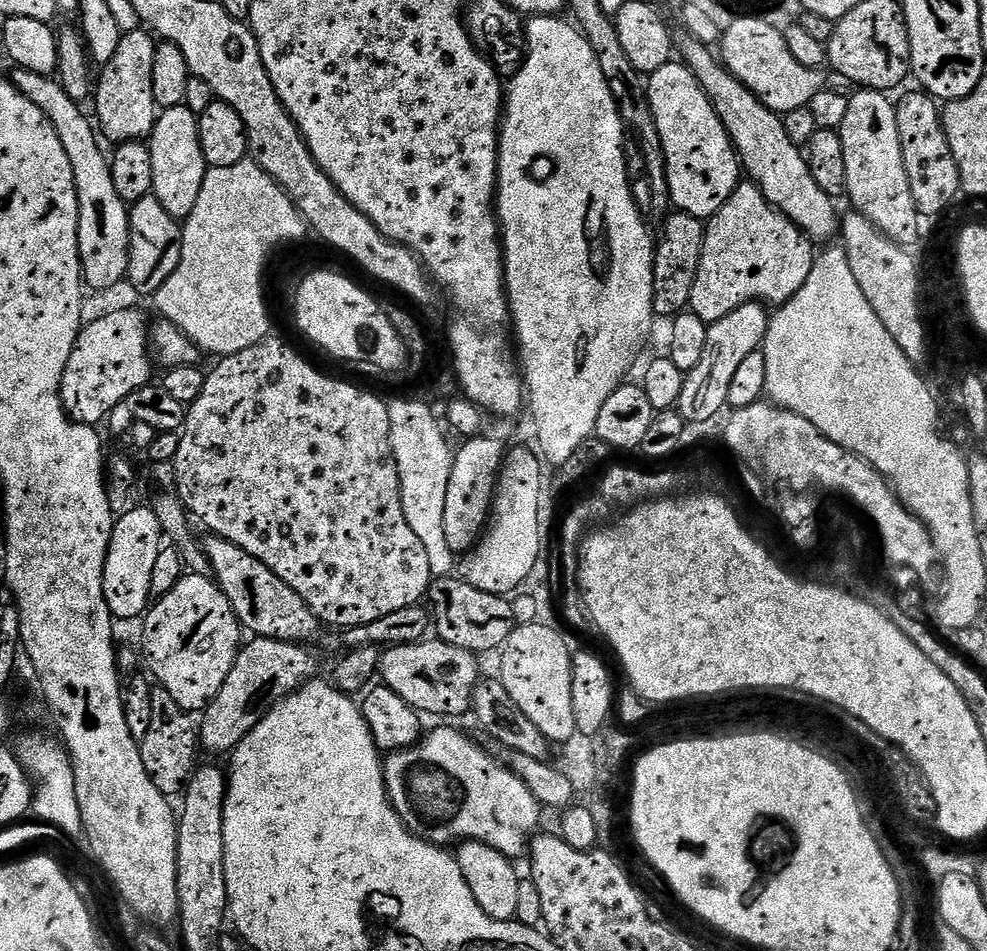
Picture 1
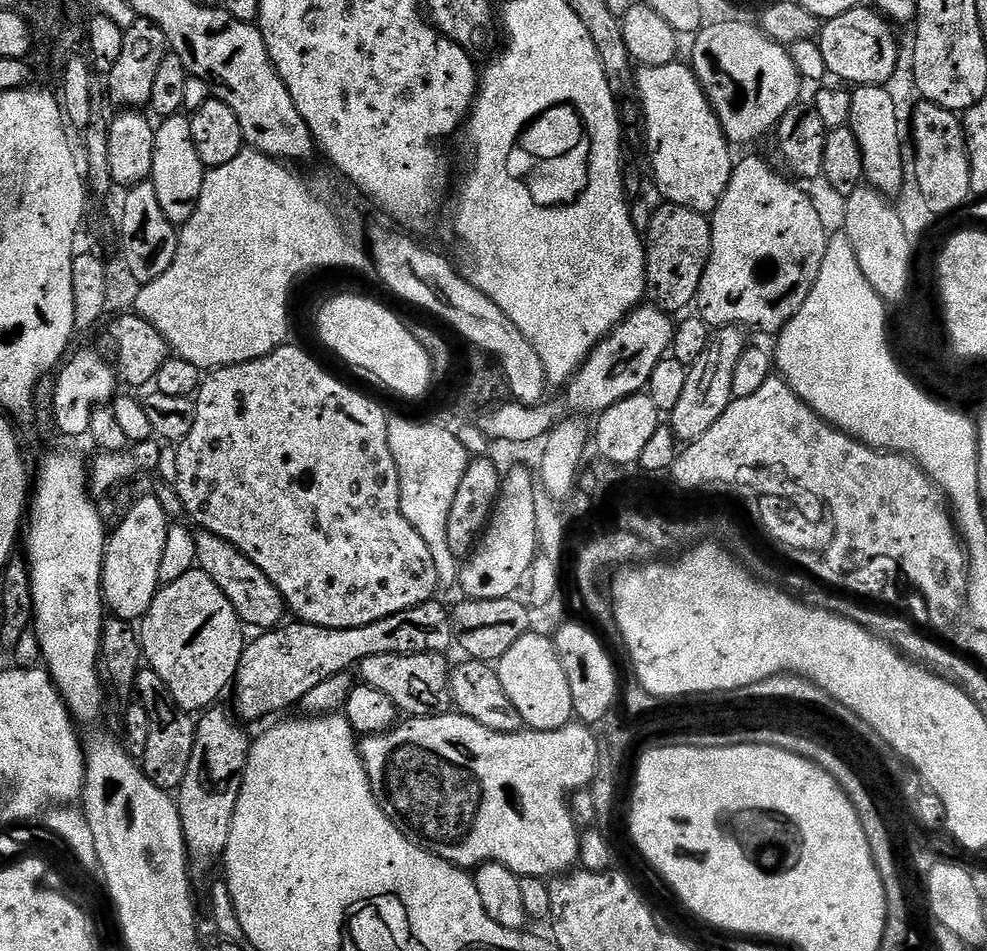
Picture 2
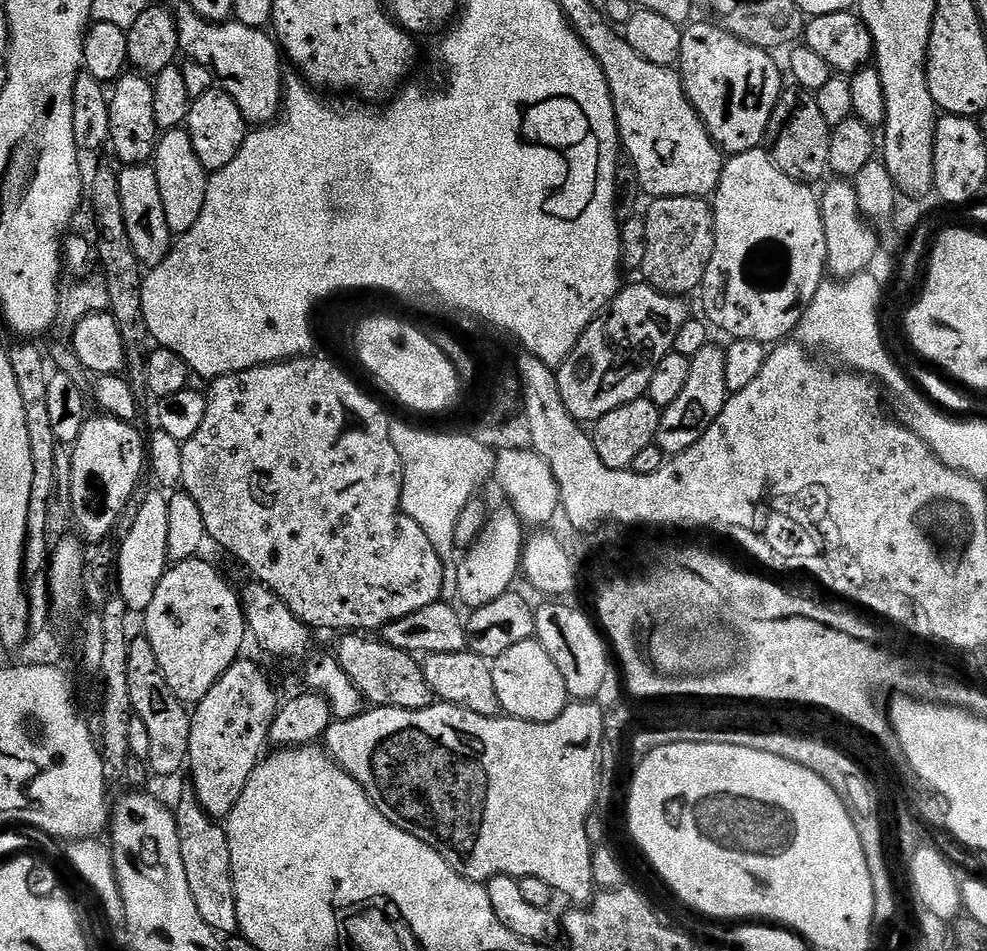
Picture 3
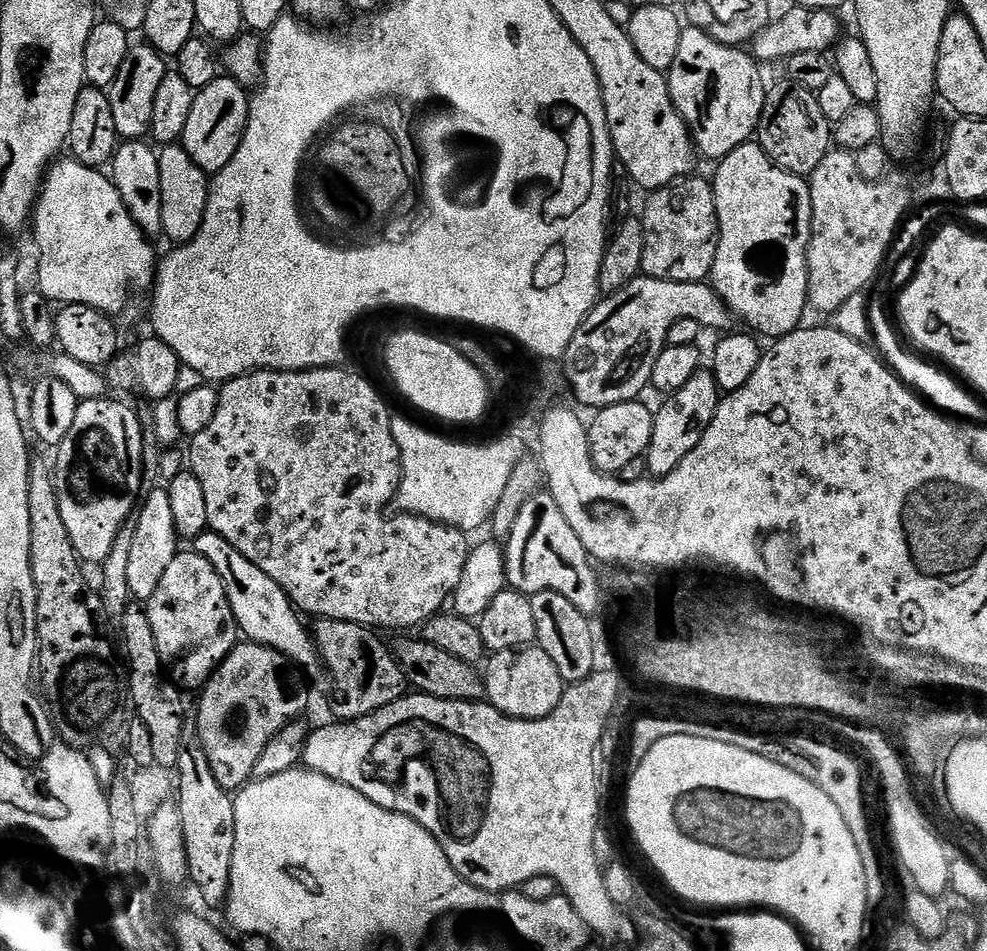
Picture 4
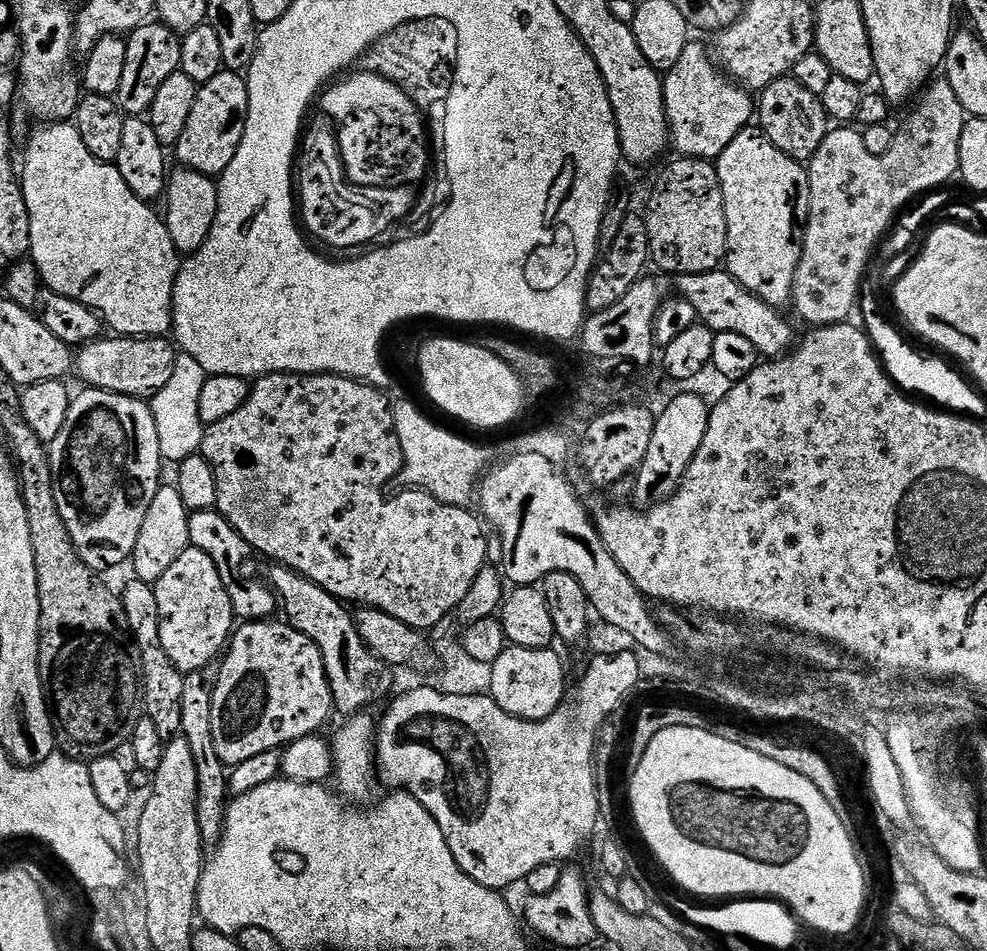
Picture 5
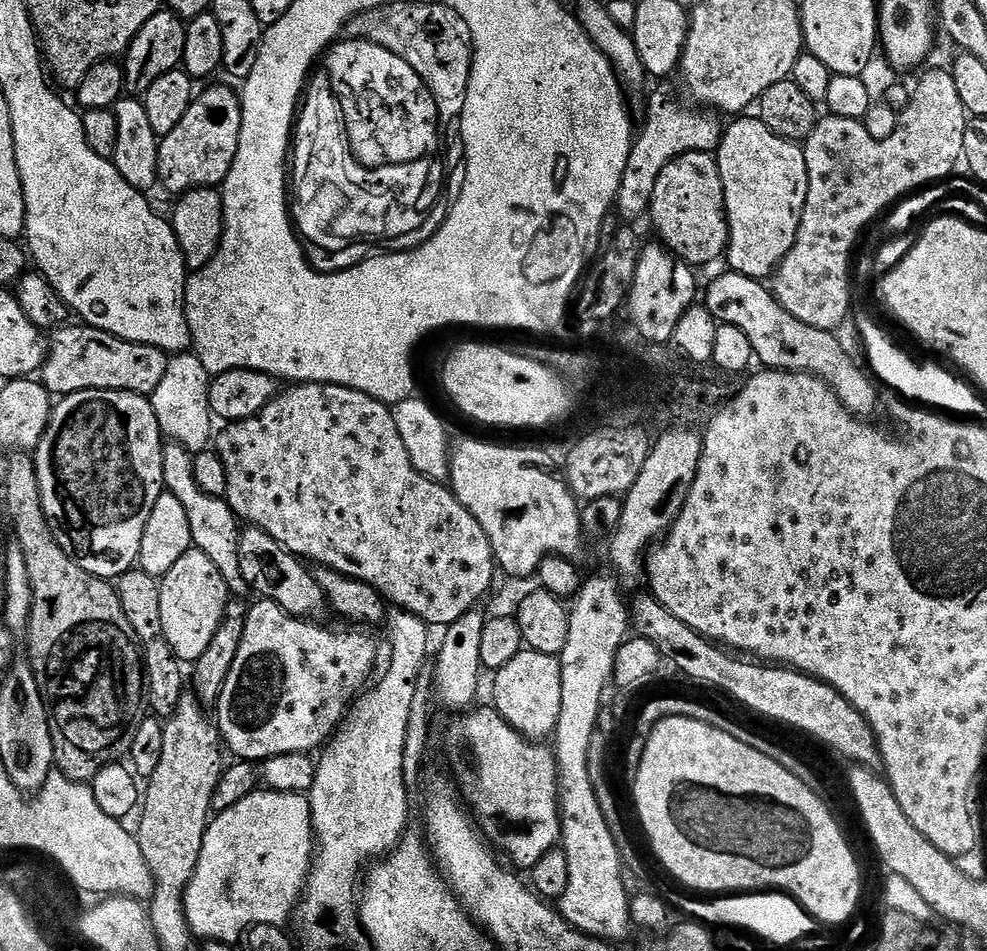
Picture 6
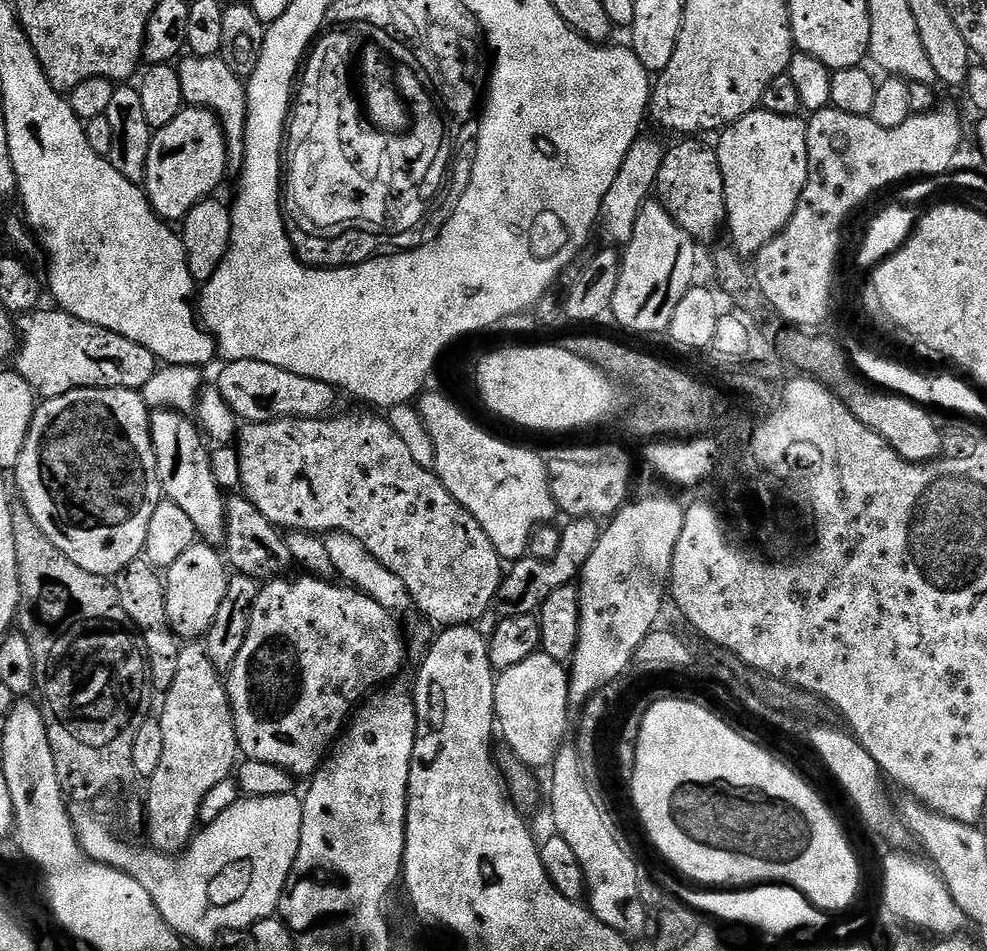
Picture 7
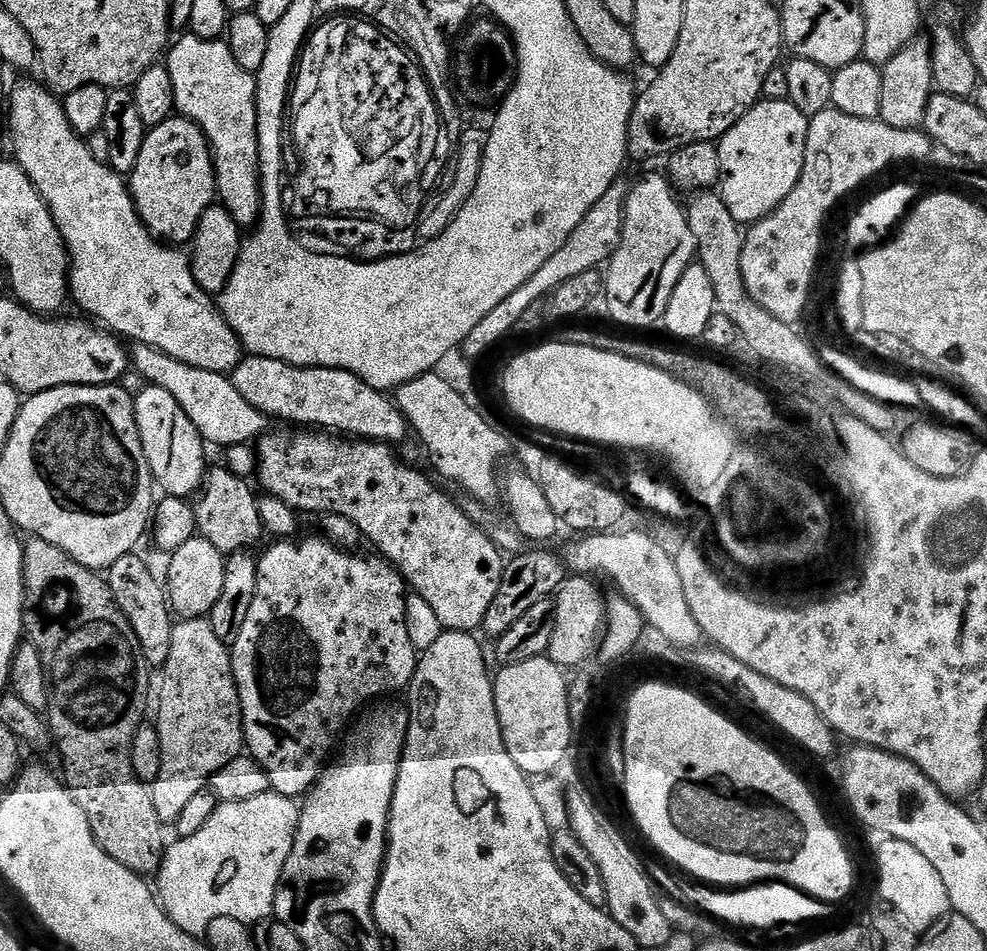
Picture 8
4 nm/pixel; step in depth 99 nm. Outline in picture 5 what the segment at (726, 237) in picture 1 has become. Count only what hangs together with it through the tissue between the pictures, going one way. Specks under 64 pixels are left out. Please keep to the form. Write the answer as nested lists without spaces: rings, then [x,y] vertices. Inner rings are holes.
[[[749,126],[741,130],[741,132],[734,138],[734,142],[730,142],[730,146],[726,146],[726,150],[722,150],[722,154],[716,157],[714,163],[716,165],[716,173],[718,174],[718,182],[722,186],[722,202],[726,206],[726,230],[728,231],[726,271],[729,272],[730,275],[743,286],[743,288],[750,290],[750,294],[762,298],[762,302],[766,302],[772,308],[783,309],[785,305],[791,301],[792,287],[794,286],[794,274],[798,270],[798,262],[802,258],[804,228],[808,224],[808,207],[810,206],[808,169],[801,163],[801,161],[788,157],[782,150],[774,146],[774,144],[770,142],[770,138],[764,136],[761,133],[761,129],[756,126]]]

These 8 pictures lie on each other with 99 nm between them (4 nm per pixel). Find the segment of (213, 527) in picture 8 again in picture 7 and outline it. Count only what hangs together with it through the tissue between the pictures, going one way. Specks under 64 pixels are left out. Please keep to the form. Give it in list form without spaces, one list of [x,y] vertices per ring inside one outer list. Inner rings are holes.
[[[242,494],[227,497],[226,538],[222,548],[226,553],[227,563],[242,576],[284,578],[294,568],[288,542],[281,529],[269,522],[266,514],[262,514],[262,510],[258,510],[258,506],[254,506],[254,502],[250,502]]]

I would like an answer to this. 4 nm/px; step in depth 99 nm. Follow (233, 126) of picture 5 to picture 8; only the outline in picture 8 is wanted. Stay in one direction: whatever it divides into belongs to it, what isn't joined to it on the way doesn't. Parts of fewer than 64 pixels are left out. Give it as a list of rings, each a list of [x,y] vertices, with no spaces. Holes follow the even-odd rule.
[[[179,114],[156,128],[147,129],[138,162],[126,183],[142,222],[153,236],[165,244],[187,245],[196,235],[202,214],[217,199],[212,148],[202,129]]]

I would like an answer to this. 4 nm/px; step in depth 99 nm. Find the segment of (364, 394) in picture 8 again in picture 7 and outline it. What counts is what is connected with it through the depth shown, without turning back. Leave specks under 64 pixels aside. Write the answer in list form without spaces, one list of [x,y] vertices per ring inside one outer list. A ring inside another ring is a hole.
[[[227,361],[214,387],[234,410],[237,421],[261,424],[271,420],[319,420],[327,417],[336,404],[337,389],[314,378],[302,378],[302,374],[290,374],[290,370],[278,370],[267,362]]]

